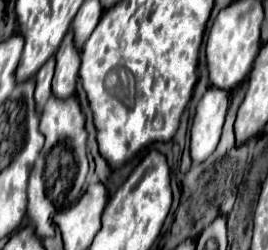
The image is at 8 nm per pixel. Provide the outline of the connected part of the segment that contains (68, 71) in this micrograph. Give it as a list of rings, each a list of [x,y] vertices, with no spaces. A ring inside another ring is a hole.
[[[69,30],[55,54],[57,58],[57,68],[55,68],[55,78],[53,78],[53,94],[57,98],[69,98],[75,94],[77,86],[77,76],[79,76],[79,52],[73,44],[73,32]]]

